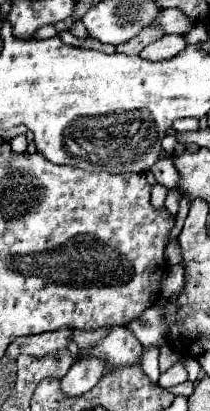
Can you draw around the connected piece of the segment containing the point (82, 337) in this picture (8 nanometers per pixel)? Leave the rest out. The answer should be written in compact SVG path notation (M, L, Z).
M101 328L95 331L74 330L71 339L77 343L79 349L87 349L95 346L107 333L107 328Z

